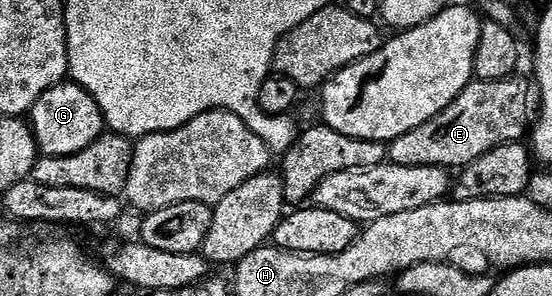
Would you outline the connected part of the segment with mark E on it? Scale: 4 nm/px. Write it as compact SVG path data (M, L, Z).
M515 78L476 79L431 121L390 143L390 159L394 165L403 167L464 168L495 147L520 141L524 132L526 135L529 122L526 96Z

